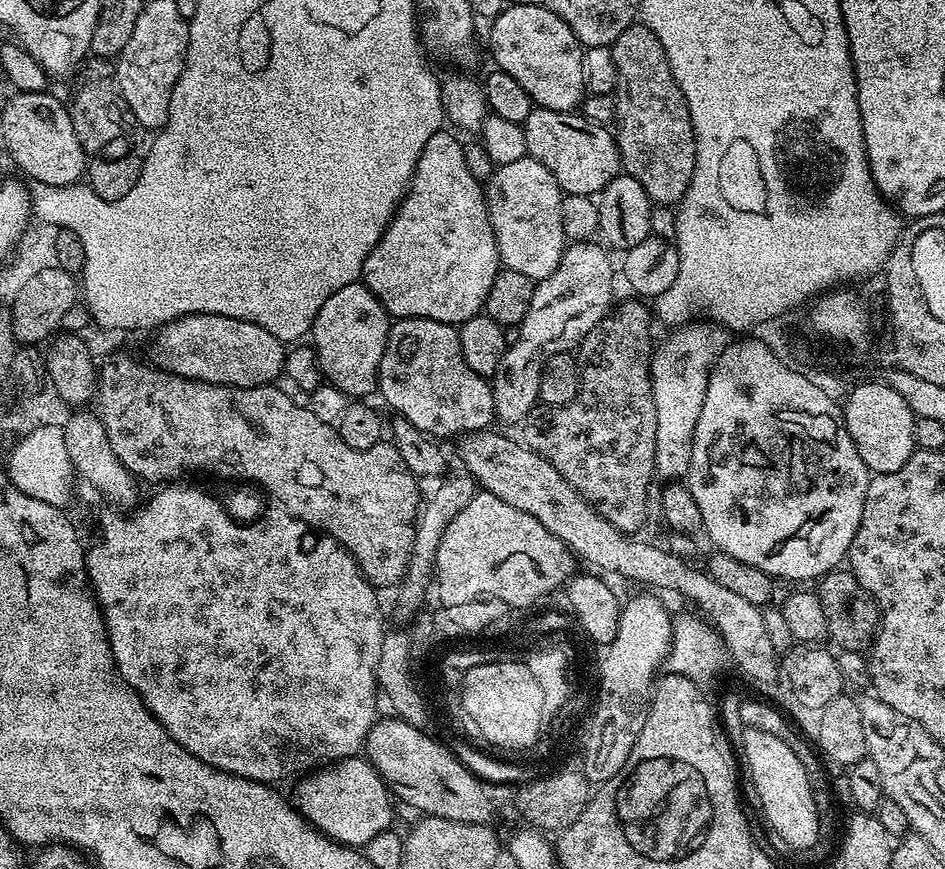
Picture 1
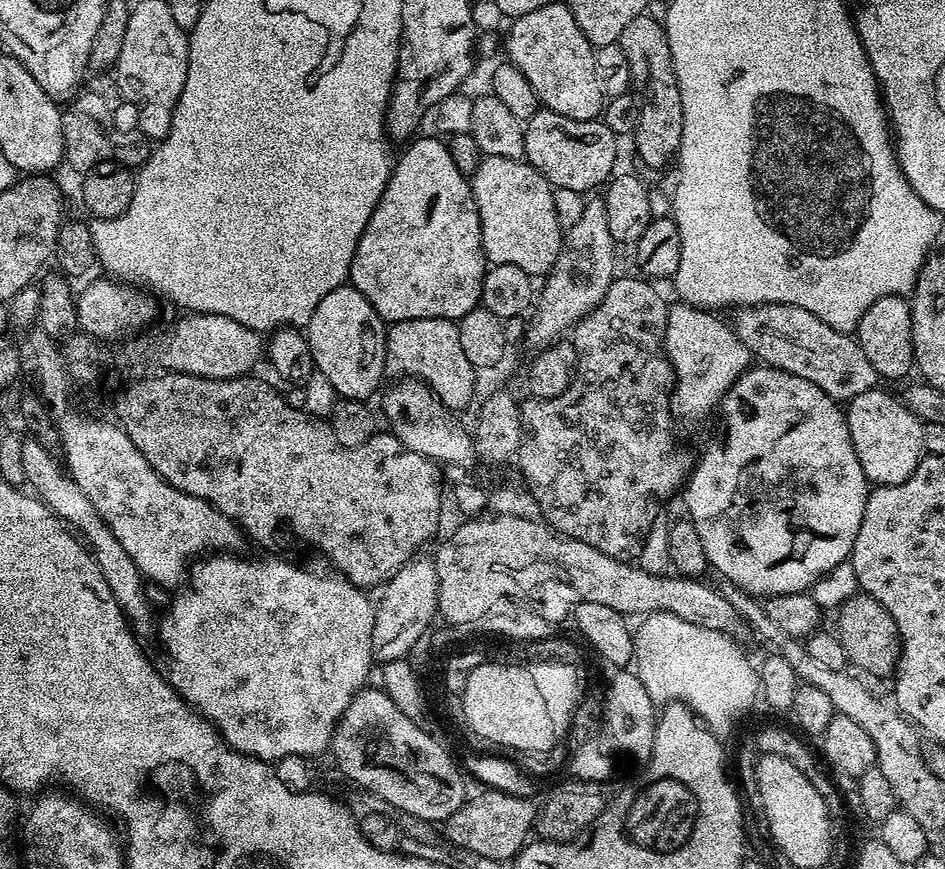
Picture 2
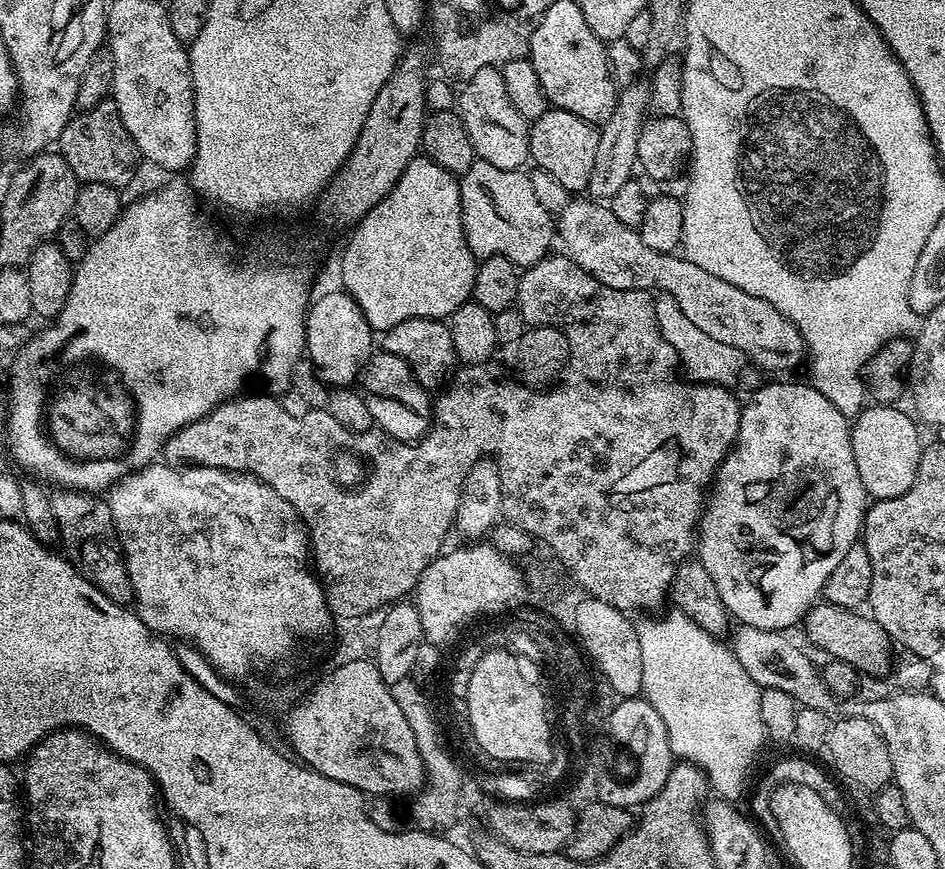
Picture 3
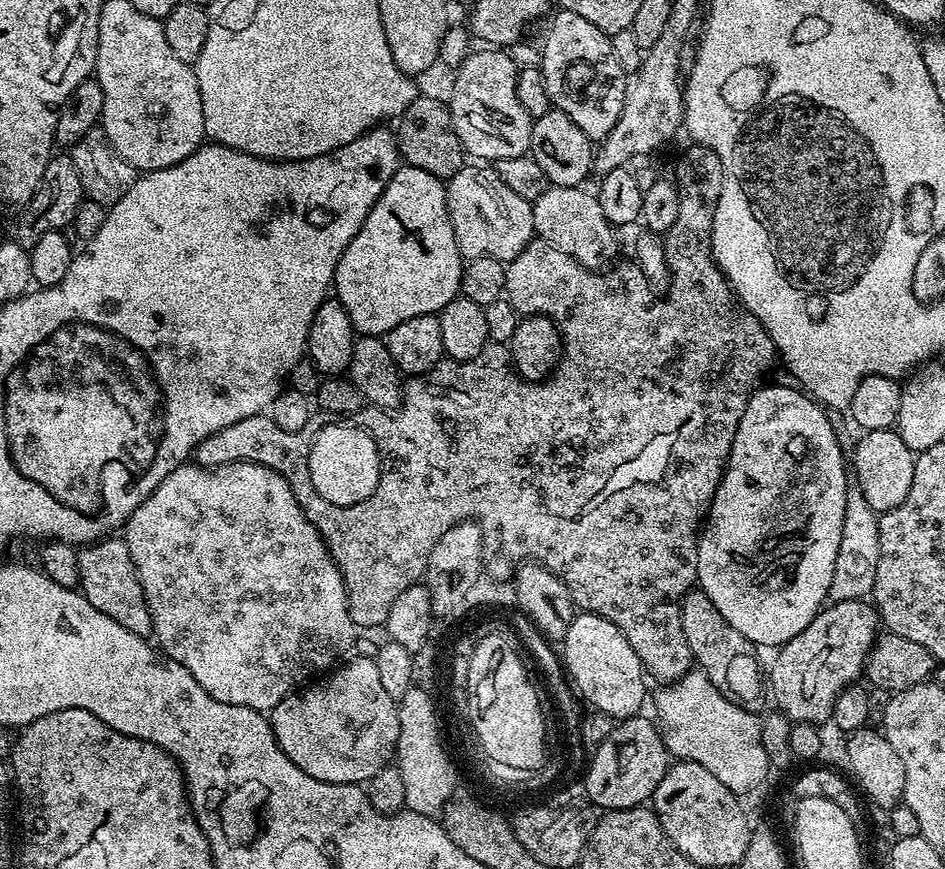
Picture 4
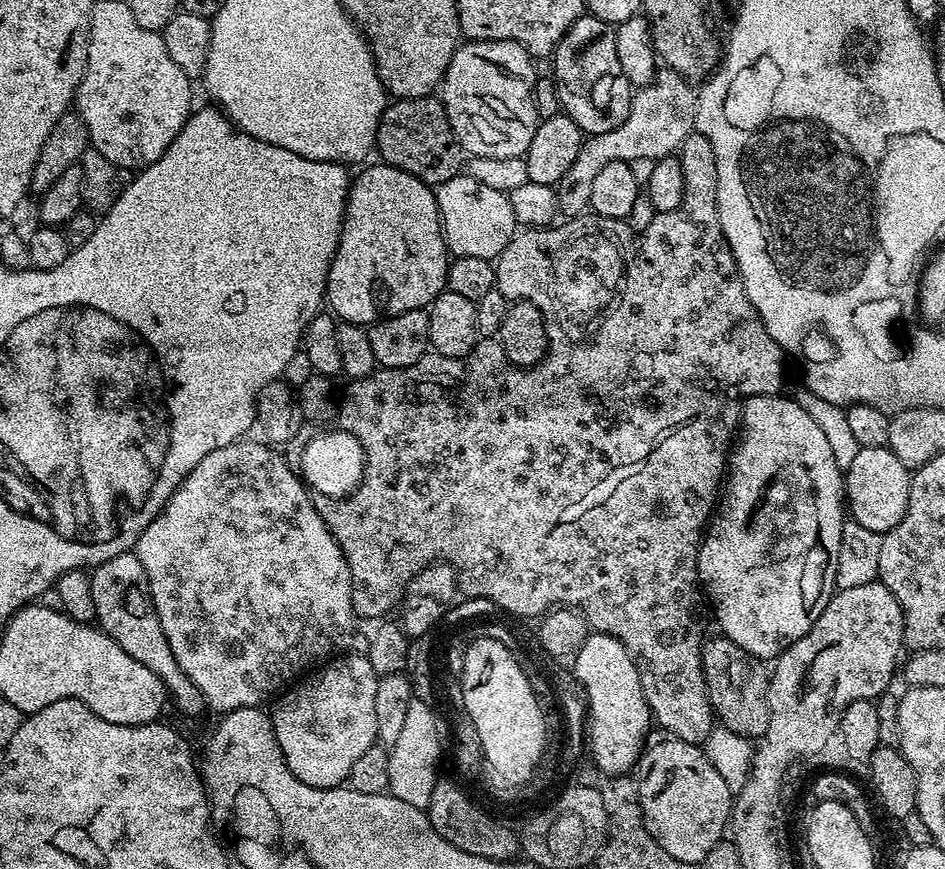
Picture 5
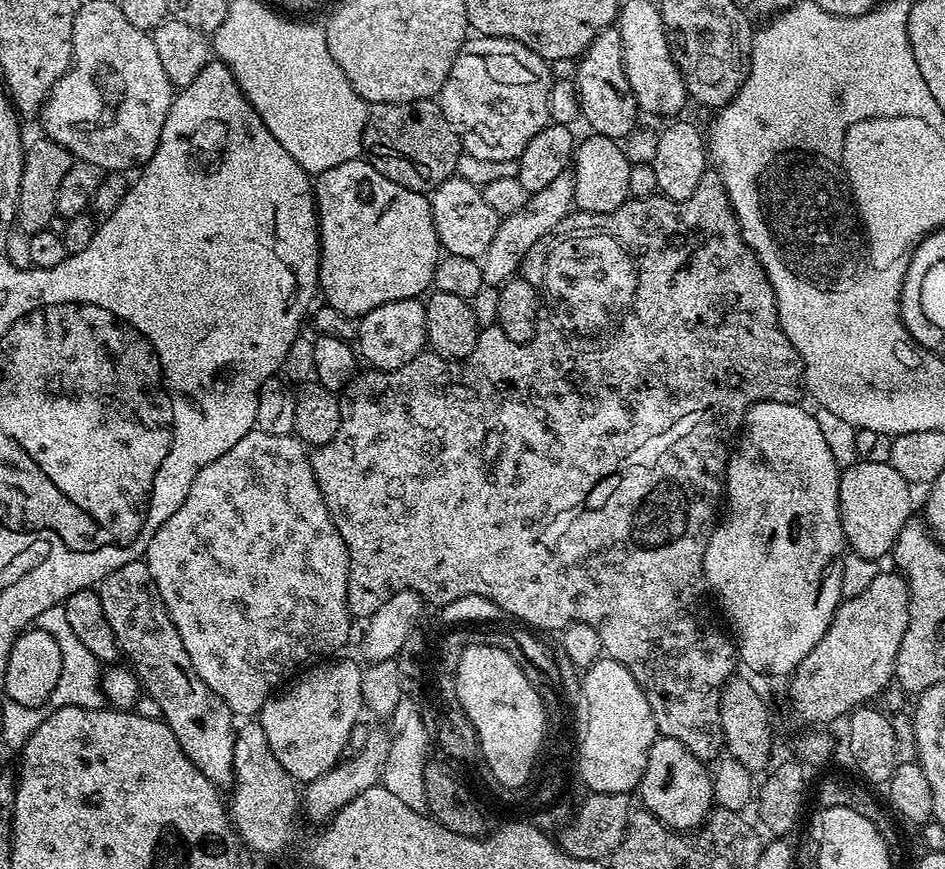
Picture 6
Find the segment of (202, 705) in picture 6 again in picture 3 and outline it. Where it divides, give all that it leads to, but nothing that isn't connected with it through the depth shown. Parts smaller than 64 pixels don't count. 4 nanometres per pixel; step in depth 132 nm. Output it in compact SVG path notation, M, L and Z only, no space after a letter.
M56 490L49 495L49 504L54 518L57 520L59 543L64 544L64 548L62 547L63 555L74 565L76 572L82 574L82 578L89 580L98 590L102 590L102 594L106 594L106 598L110 598L115 604L127 605L132 600L130 574L126 570L120 541L116 538L114 518L107 499L96 494L85 494L83 491Z

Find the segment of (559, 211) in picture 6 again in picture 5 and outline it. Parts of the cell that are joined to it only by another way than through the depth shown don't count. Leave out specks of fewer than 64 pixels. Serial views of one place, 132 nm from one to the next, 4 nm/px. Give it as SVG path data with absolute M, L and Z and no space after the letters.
M667 66L661 67L651 83L641 85L633 93L630 113L622 125L606 134L588 136L581 143L578 158L574 158L574 166L566 170L556 188L559 211L569 218L581 215L589 207L590 189L594 187L594 178L602 171L602 166L610 166L610 162L614 161L630 163L638 158L652 158L657 161L673 155L679 146L681 149L689 134L695 131L695 93L691 83L683 76Z

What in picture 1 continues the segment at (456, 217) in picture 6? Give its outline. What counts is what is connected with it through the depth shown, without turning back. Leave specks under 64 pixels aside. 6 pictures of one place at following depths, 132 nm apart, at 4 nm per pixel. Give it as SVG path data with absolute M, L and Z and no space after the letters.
M523 156L518 162L501 164L486 181L486 199L488 217L494 230L496 245L500 251L501 265L510 270L518 270L518 274L526 274L533 282L546 279L554 270L558 270L558 262L566 247L566 237L562 230L562 202L564 196L558 182L542 162L533 160L531 156Z

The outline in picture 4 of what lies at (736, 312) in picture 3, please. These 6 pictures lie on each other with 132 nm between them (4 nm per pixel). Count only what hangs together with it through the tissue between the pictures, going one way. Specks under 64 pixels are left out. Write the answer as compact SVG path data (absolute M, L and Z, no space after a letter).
M550 186L537 200L532 201L532 213L534 214L534 233L539 239L557 247L562 254L574 258L584 268L593 270L603 269L611 265L617 259L616 256L616 232L617 229L608 223L606 214L602 214L602 206L595 195L584 192L583 187L558 188Z

